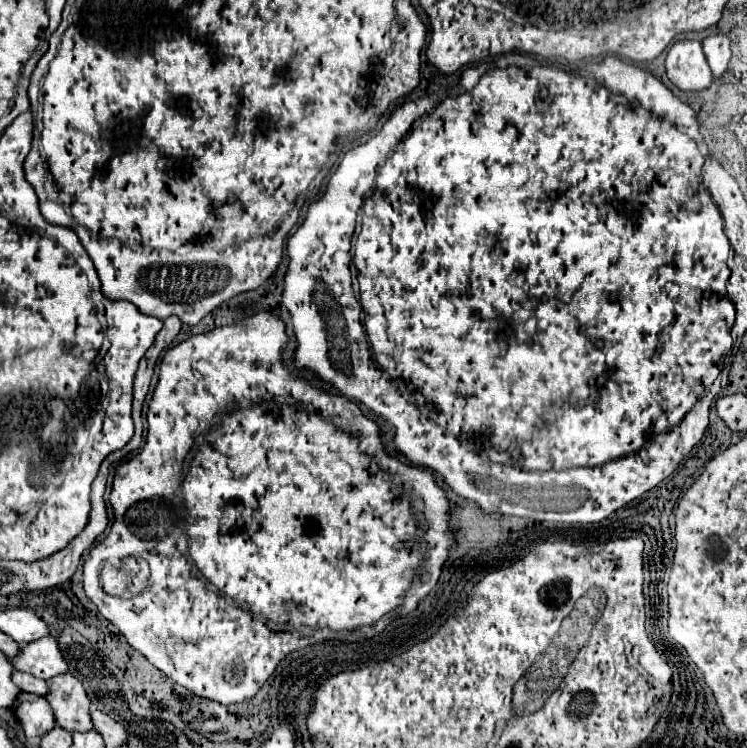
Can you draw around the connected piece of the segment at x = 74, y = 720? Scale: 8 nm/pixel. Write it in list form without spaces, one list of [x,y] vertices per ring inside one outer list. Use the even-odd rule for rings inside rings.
[[[59,674],[47,682],[49,694],[45,696],[55,710],[57,726],[69,732],[87,732],[93,728],[89,706],[91,700],[85,694],[83,684],[71,674]]]

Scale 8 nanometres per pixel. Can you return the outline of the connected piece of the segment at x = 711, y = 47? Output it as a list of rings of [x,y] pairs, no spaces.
[[[713,34],[703,40],[703,52],[715,78],[721,78],[731,58],[731,40],[723,34]]]

